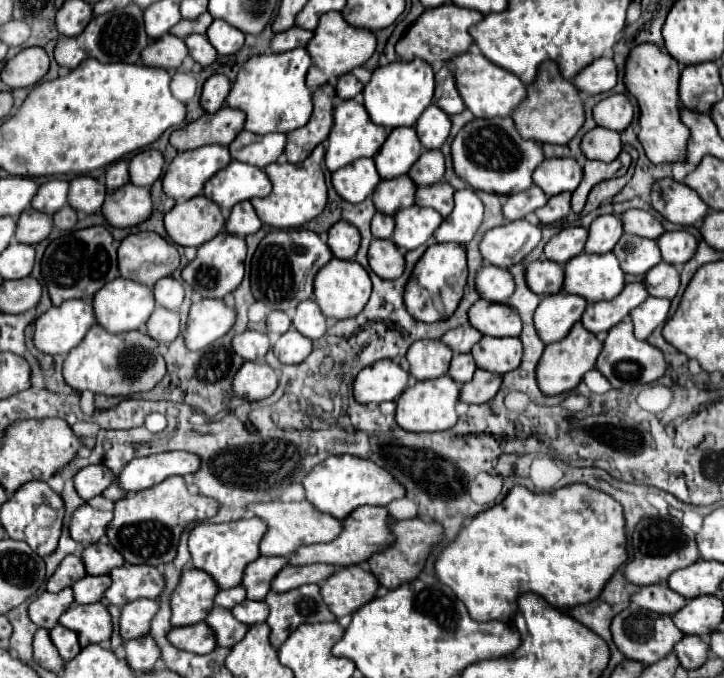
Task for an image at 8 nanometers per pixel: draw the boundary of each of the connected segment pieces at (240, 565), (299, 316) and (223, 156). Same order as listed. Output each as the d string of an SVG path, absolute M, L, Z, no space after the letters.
M259 517L239 519L231 523L199 523L189 533L189 553L195 569L201 569L213 577L219 589L231 589L241 583L243 569L255 561L259 553L259 541L265 535L267 525Z
M305 299L303 303L297 305L295 317L293 317L293 327L303 333L309 339L321 339L327 331L327 317L317 309L317 303L313 299Z
M203 145L179 153L165 171L163 191L173 199L197 197L201 195L205 181L225 169L229 161L229 149L223 145Z

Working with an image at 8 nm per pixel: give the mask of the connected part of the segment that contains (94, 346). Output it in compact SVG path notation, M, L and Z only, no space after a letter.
M93 325L85 339L69 351L63 363L63 377L75 391L91 391L107 397L127 397L133 393L151 391L163 377L167 365L161 355L159 343L145 331L109 333L101 325Z

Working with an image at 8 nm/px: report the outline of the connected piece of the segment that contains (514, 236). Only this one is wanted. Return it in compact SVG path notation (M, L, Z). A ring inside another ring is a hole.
M521 219L487 231L479 249L485 263L507 269L509 265L519 263L527 253L531 253L539 241L541 229Z

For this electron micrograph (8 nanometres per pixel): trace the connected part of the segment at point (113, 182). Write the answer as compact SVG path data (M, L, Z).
M117 161L107 169L105 185L107 185L109 191L113 191L117 187L123 187L125 183L129 183L129 167L127 167L125 161Z

